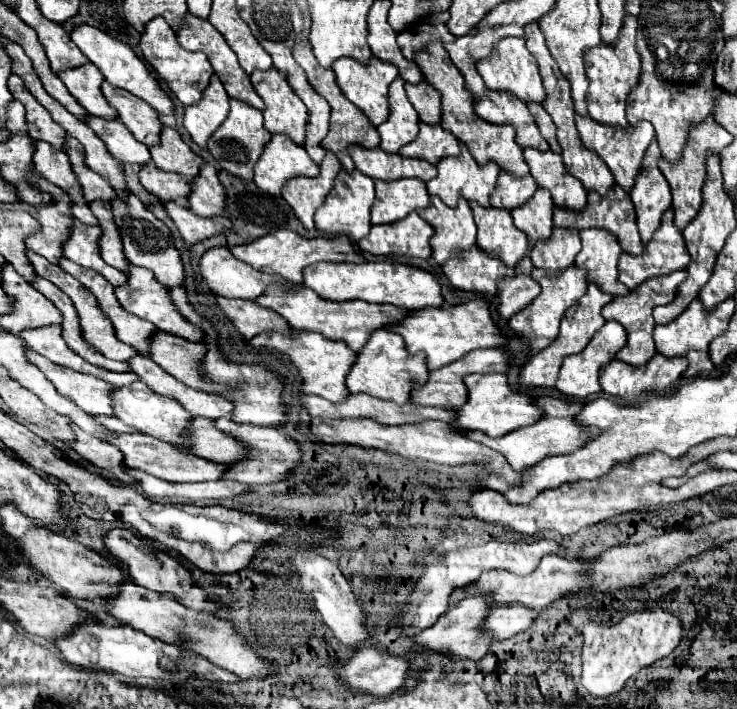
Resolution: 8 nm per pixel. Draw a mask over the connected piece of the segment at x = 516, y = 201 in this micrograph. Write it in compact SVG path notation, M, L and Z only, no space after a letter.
M500 172L496 190L490 198L490 206L502 208L502 210L514 210L518 206L524 206L536 190L538 186L532 176L520 180L520 178L510 178L510 174L506 172Z

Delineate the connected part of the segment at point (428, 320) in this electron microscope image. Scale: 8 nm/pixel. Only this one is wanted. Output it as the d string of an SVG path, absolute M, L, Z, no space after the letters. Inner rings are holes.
M480 298L470 300L466 304L448 306L448 308L440 306L440 308L422 308L416 312L412 310L406 318L386 326L386 330L400 334L404 338L406 350L410 354L422 352L426 356L428 370L442 368L442 366L462 358L470 350L494 348L494 346L504 344L504 338L490 316L490 304L486 300L480 300Z

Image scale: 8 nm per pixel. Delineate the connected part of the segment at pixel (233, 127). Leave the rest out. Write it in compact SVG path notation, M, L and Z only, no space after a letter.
M230 100L228 118L222 124L222 128L218 128L218 132L214 132L214 136L210 138L208 150L218 160L220 168L224 168L226 172L230 172L246 182L252 182L254 166L256 166L258 158L262 156L262 150L270 142L270 138L272 138L270 132L264 130L264 126L262 126L262 112L258 112L256 108L252 108L240 100Z

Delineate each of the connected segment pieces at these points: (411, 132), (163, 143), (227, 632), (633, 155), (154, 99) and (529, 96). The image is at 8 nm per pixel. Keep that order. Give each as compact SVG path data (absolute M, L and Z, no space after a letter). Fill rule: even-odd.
M396 78L390 84L390 118L378 126L378 134L382 138L380 148L388 154L396 154L402 146L412 142L418 136L418 112L410 104L402 78Z
M164 126L160 132L160 144L150 146L152 162L164 172L176 172L180 176L194 178L202 166L202 158L196 156L180 138L176 128Z
M124 580L118 586L118 594L114 594L108 600L108 606L110 606L110 614L118 622L130 624L130 626L142 630L144 634L160 638L168 644L186 646L186 648L194 650L196 654L208 658L212 664L236 674L238 678L254 678L254 676L260 678L260 676L270 674L270 666L266 662L262 662L250 650L250 646L244 638L236 636L230 622L218 620L218 618L214 618L212 614L206 614L206 612L196 612L196 610L184 608L170 594L158 594L158 592L140 588L130 580Z
M576 116L576 128L578 128L582 144L588 150L592 150L594 154L598 154L610 168L616 184L622 186L626 192L630 192L634 186L634 178L642 170L642 160L644 160L646 148L654 140L654 128L650 126L650 122L638 122L636 126L620 128L620 126L604 126L604 124L594 122L592 118Z
M80 24L76 26L72 32L70 32L70 38L74 40L74 44L84 52L84 56L96 64L96 68L104 74L104 78L122 88L122 90L128 90L132 94L136 94L138 98L146 100L154 110L158 112L164 112L164 114L172 114L172 100L158 88L156 80L152 78L152 74L148 72L148 68L144 66L144 62L134 54L134 50L130 46L126 46L124 42L104 34L102 30L94 28L94 26L86 26L86 24Z
M504 38L502 42L498 42L492 56L478 62L478 72L484 78L484 84L488 90L512 94L526 104L544 102L544 86L542 86L542 78L538 74L536 58L530 54L530 50L526 48L526 42L522 38Z

